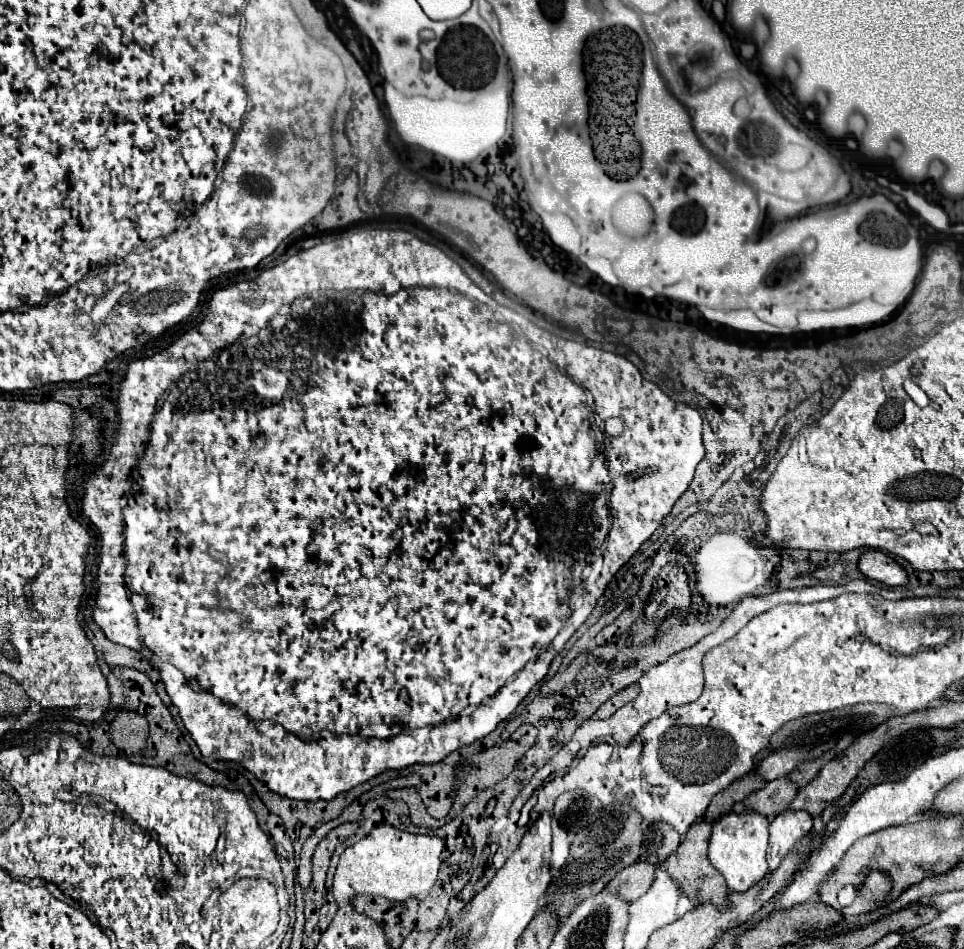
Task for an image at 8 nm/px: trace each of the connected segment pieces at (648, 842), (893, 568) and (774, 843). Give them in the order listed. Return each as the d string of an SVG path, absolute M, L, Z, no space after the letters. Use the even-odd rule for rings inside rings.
M666 822L644 824L644 842L640 862L660 866L680 846L680 834Z
M878 550L864 552L860 556L858 568L866 578L878 580L886 586L904 586L908 582L906 570L896 560L892 560L890 556L886 556L884 552L878 552Z
M786 810L770 822L770 850L768 850L770 870L776 870L782 858L794 848L794 844L812 832L812 824L814 824L812 816L804 810L800 812Z

